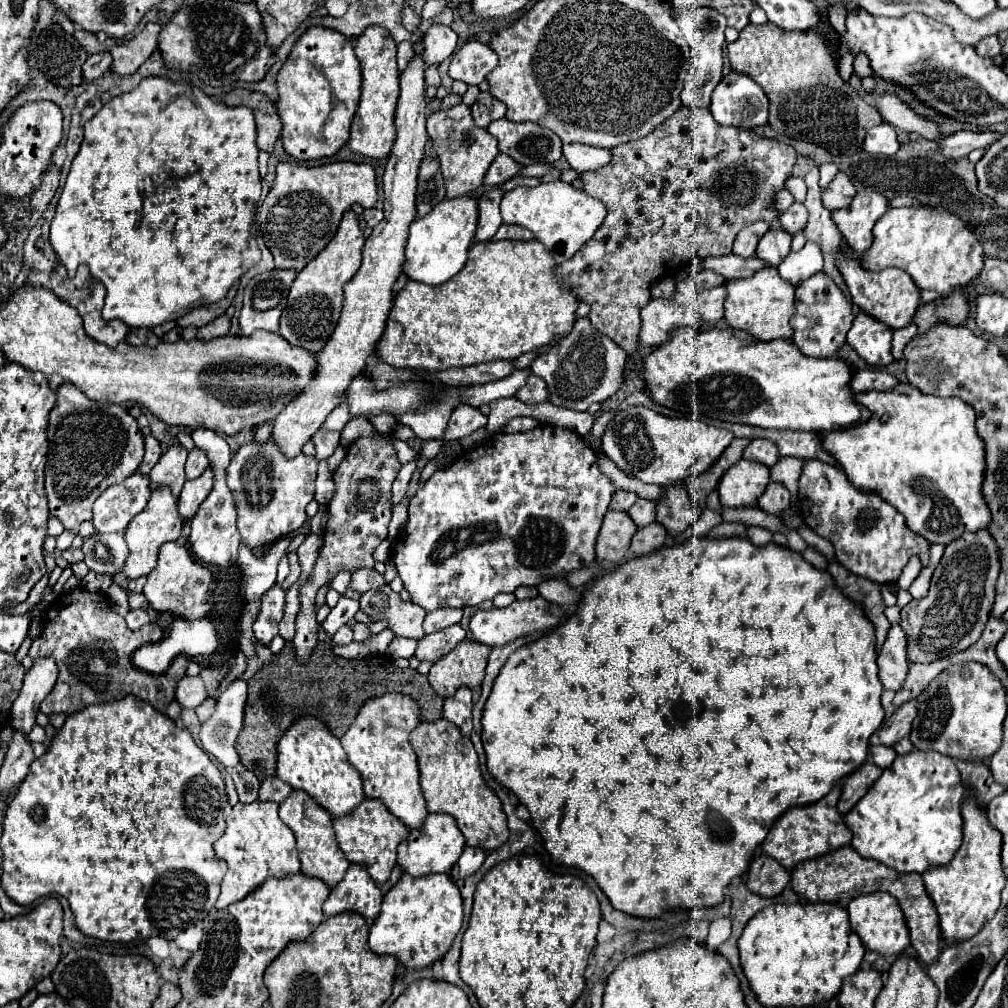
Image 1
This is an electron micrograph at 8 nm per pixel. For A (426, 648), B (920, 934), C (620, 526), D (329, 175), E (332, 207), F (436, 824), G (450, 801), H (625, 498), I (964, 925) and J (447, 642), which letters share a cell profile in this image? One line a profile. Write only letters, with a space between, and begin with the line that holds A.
A J
B
C
D E
F
G
H
I

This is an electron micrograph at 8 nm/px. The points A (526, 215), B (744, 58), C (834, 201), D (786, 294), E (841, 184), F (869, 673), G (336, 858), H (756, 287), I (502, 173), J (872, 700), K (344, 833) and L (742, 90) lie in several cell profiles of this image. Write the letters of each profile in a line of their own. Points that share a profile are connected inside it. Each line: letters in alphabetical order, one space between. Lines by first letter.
A
B
C E
D H
F J
G
I
K
L

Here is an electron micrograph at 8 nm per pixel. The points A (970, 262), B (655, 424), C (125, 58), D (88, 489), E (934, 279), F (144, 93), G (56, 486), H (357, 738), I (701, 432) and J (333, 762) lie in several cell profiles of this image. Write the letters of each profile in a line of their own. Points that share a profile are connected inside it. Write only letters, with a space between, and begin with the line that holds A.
A E
B I
C
D G
F
H
J

